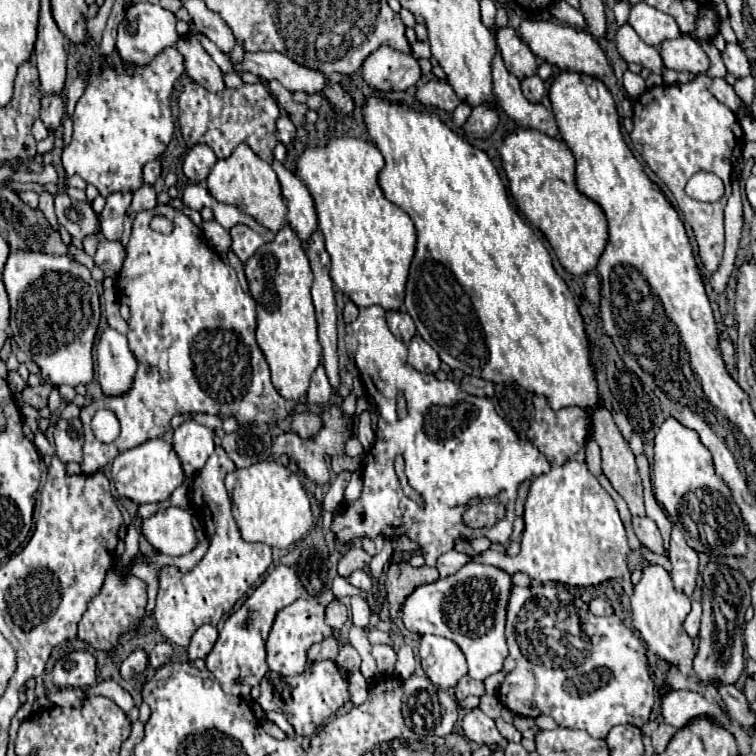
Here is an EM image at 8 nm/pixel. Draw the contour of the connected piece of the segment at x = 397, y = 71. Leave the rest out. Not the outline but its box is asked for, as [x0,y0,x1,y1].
[362,46,422,90]

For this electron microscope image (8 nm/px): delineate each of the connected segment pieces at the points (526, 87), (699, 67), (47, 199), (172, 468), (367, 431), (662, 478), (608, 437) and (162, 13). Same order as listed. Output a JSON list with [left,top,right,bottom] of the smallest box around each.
[[522,76,544,104],[660,36,708,74],[38,192,58,232],[112,438,186,504],[357,410,375,451],[652,418,746,556],[592,408,646,518],[116,4,178,66]]

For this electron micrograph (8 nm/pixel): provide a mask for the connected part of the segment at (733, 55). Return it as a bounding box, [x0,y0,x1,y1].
[722,44,752,80]

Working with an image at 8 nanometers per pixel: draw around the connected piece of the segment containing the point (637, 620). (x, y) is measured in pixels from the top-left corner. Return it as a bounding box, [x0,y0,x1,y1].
[630,564,696,678]

